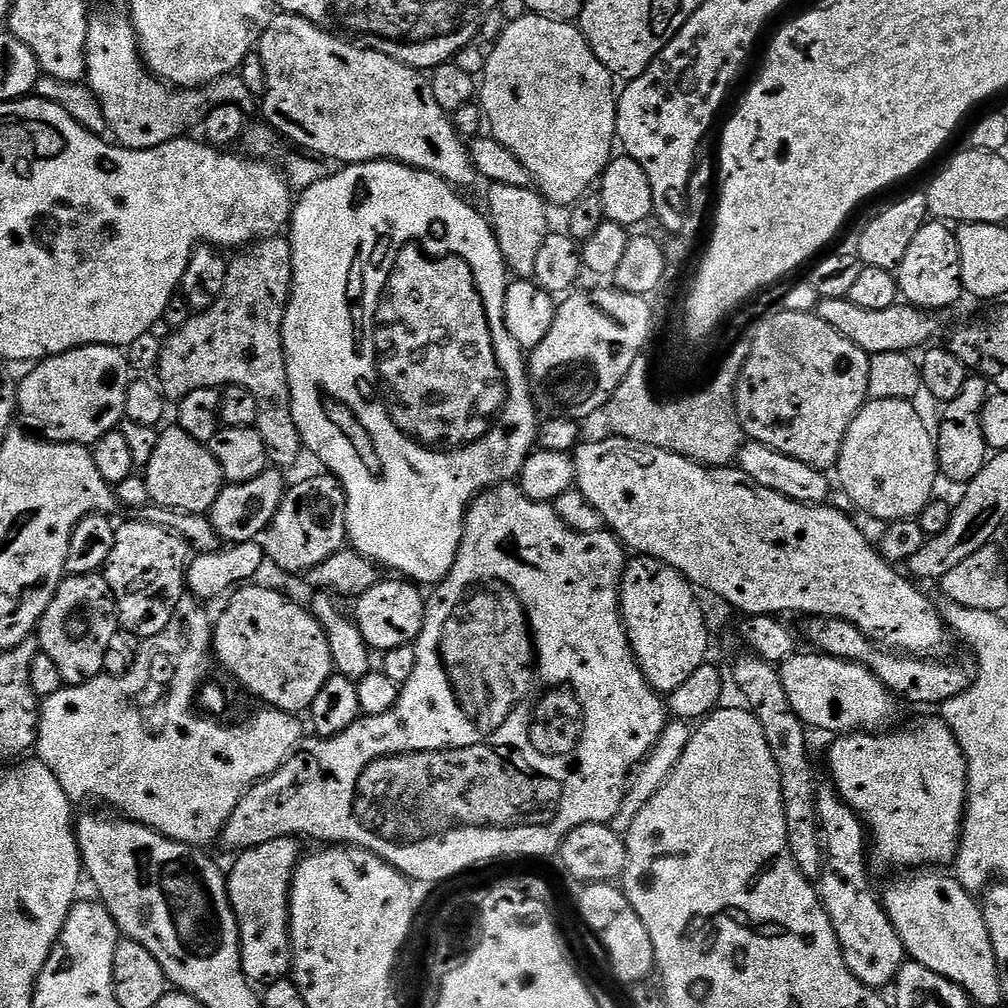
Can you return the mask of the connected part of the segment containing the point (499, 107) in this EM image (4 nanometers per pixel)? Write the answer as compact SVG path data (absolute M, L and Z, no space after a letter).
M527 14L521 20L509 23L506 30L500 36L500 41L492 48L492 53L488 56L488 61L484 64L484 81L481 79L478 84L478 103L484 110L484 119L490 129L492 139L497 140L522 166L526 166L528 173L532 175L532 184L538 189L545 201L553 205L565 204L571 206L581 199L589 191L588 188L597 183L604 174L604 169L608 166L608 161L613 159L612 144L617 143L616 138L616 102L618 99L618 88L615 88L614 77L611 72L602 66L602 62L594 54L594 50L588 44L588 39L584 37L583 31L575 23L554 20L551 16L538 16Z

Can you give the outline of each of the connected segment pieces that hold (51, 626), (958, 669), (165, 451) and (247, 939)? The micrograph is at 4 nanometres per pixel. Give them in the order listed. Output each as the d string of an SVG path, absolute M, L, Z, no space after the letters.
M100 572L65 575L38 625L38 648L58 666L65 685L84 684L105 671L104 659L116 632L116 600L104 575Z
M818 616L807 621L804 632L815 651L833 656L839 660L849 660L869 668L893 696L901 701L909 700L912 704L936 704L943 706L970 687L974 679L974 668L971 663L963 664L960 660L936 660L940 658L921 658L911 654L897 654L877 646L845 620L833 620L826 616Z
M179 426L167 428L160 432L154 455L142 470L152 504L157 508L170 508L174 512L211 513L221 488L226 484L214 454Z
M278 838L257 848L245 848L236 856L234 868L226 876L228 901L236 916L240 931L240 961L244 976L253 985L267 986L273 980L282 980L289 975L292 966L292 935L288 932L288 896L292 893L292 876L302 859L301 841L296 838Z

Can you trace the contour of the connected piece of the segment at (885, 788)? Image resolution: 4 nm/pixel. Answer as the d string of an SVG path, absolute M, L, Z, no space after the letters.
M936 718L936 720L920 720L917 724L912 724L909 728L900 728L897 732L892 732L893 730L881 730L879 732L854 732L851 734L841 735L839 738L833 739L836 740L832 744L832 749L828 752L828 768L832 771L832 780L831 783L834 785L837 792L839 792L840 797L846 801L850 807L854 809L857 816L860 817L862 823L864 823L865 829L870 833L870 860L873 865L876 864L880 868L904 868L900 870L924 870L929 866L948 866L953 863L956 859L956 851L960 849L960 833L964 827L964 806L968 803L968 763L964 757L964 751L960 749L960 743L956 741L955 734L952 733L952 728L949 724L945 722L942 718Z

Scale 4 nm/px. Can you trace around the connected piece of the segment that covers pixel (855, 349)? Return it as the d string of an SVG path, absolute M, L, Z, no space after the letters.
M808 310L800 312L780 312L777 316L772 316L756 332L756 337L751 337L752 349L748 355L748 360L744 363L744 371L736 383L736 416L744 427L745 437L749 441L770 446L774 451L786 454L790 458L798 458L798 462L806 462L812 468L828 470L835 465L842 450L842 442L846 438L846 430L850 430L850 422L859 414L869 399L868 379L870 378L869 353L863 352L850 338L838 334L826 322L822 322L820 317Z

